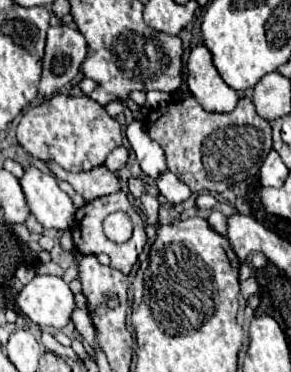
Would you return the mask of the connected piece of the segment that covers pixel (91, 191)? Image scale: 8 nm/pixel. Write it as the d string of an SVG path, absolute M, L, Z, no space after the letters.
M46 160L44 164L58 180L66 180L80 196L84 196L86 202L90 202L94 198L100 198L100 196L108 196L108 194L120 190L118 176L112 174L106 166L98 166L98 168L74 174L74 172L64 170L54 160Z

